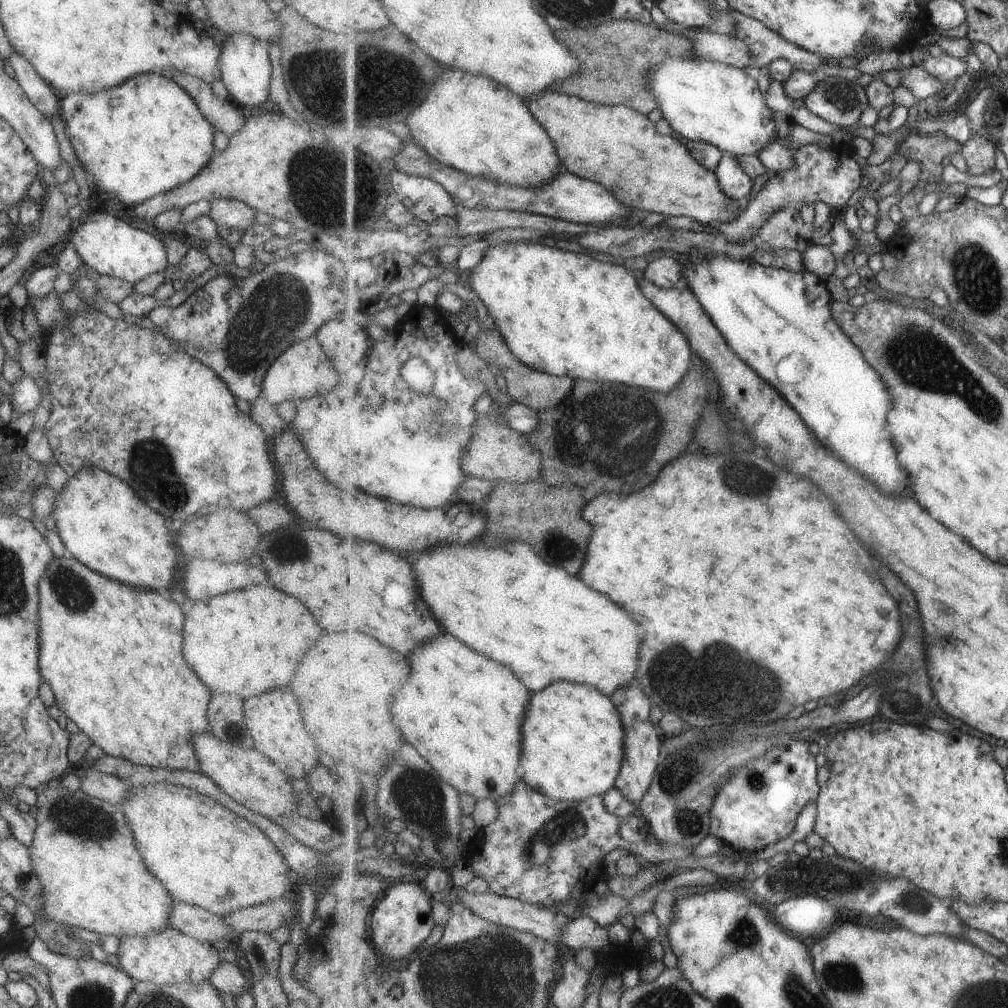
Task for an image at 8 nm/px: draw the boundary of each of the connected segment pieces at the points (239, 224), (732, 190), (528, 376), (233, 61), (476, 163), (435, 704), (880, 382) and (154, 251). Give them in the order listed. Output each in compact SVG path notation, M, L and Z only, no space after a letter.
M217 198L211 200L209 217L217 224L226 228L244 230L254 224L254 209L245 202L236 199Z
M727 154L717 170L722 188L729 197L742 201L754 188L754 179L744 170L741 162Z
M499 329L481 330L475 342L471 344L477 353L480 353L489 364L498 367L507 381L507 390L512 400L528 405L534 410L545 411L553 409L562 402L574 388L574 378L564 378L563 376L553 375L552 373L542 372L528 366L523 360L520 360L511 349L504 333Z
M246 33L229 34L220 48L218 57L221 80L228 90L229 99L241 106L258 106L266 102L270 95L270 74L272 66L268 57L268 46L255 36Z
M446 68L428 102L406 124L415 141L436 160L488 180L540 188L550 184L562 168L556 144L526 102L488 76Z
M442 634L442 636L434 638L434 640L429 640L428 644L416 648L416 652L410 658L412 658L412 674L406 680L406 684L396 692L396 698L394 698L394 716L396 716L396 722L400 724L400 728L406 732L406 738L430 760L436 770L442 773L446 782L452 784L460 792L472 793L479 800L490 798L494 802L497 802L504 795L511 793L520 781L524 781L524 774L526 774L522 766L522 744L524 744L524 735L522 732L534 692L530 692L530 688L518 678L517 673L514 674L512 668L496 662L493 658L488 658L485 654L480 654L480 652L472 650L465 641L452 636L452 634Z
M702 254L692 255L690 257L691 259L689 261L683 263L683 275L687 279L690 288L700 297L704 308L713 316L713 320L721 328L721 331L729 340L730 346L738 353L738 356L742 360L746 360L754 370L758 370L766 380L770 380L794 404L794 408L798 408L798 412L802 412L802 416L806 416L806 422L810 424L810 428L814 428L814 432L818 432L818 438L824 444L830 444L830 448L834 452L838 452L838 456L842 456L844 460L848 460L850 464L854 464L860 472L866 472L866 476L870 476L870 480L874 480L876 484L880 484L880 488L884 492L904 494L904 490L910 484L910 478L908 478L906 470L902 468L902 464L898 460L898 450L894 448L892 440L888 440L888 436L886 436L889 412L893 407L893 398L890 396L889 386L885 383L882 375L874 368L874 365L871 365L869 360L866 360L865 352L846 334L842 325L838 321L834 321L834 300L832 294L830 294L830 288L828 288L826 279L816 274L816 272L794 272L786 269L777 269L776 267L767 267L752 258L734 260L728 255L714 255L711 259L707 259Z
M98 209L83 215L69 243L73 244L84 265L94 268L101 275L118 277L130 284L165 270L169 263L165 244L160 239L142 229L133 228L112 212L100 212Z

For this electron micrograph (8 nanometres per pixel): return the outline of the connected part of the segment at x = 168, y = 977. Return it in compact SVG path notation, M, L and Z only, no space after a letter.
M170 924L146 934L120 937L115 955L119 968L131 979L152 981L157 985L172 985L180 981L208 981L212 971L221 962L219 951L214 945L184 934Z

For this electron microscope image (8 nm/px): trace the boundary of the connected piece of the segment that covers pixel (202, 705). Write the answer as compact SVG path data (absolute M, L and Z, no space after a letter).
M70 555L52 557L52 560L39 576L37 589L39 594L37 620L39 632L38 668L42 680L50 685L59 710L64 712L69 720L75 722L79 730L85 732L92 739L93 744L100 746L107 755L122 757L139 765L150 765L172 770L200 771L199 760L195 755L191 736L194 733L211 733L207 714L208 703L213 694L192 668L186 666L186 662L182 658L182 632L185 612L179 607L179 604L170 599L164 592L133 587L108 578L103 574L98 574L98 572L90 570L77 558Z

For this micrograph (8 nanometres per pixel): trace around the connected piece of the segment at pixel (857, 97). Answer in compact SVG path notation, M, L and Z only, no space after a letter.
M824 77L806 98L810 111L842 128L858 124L870 105L868 87L844 77Z

